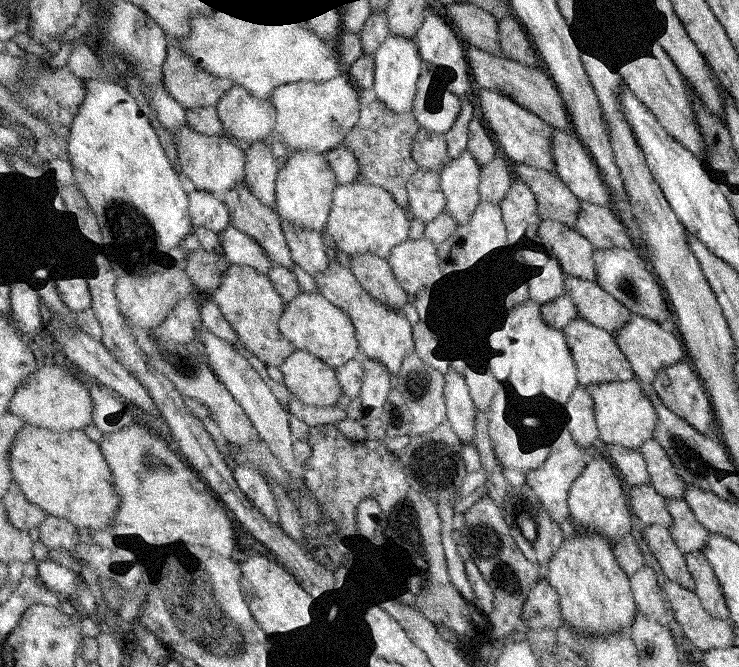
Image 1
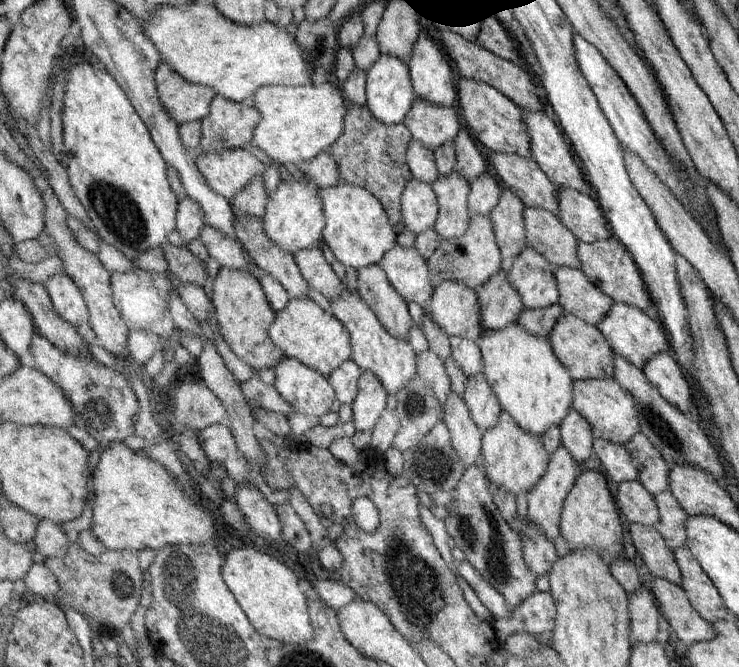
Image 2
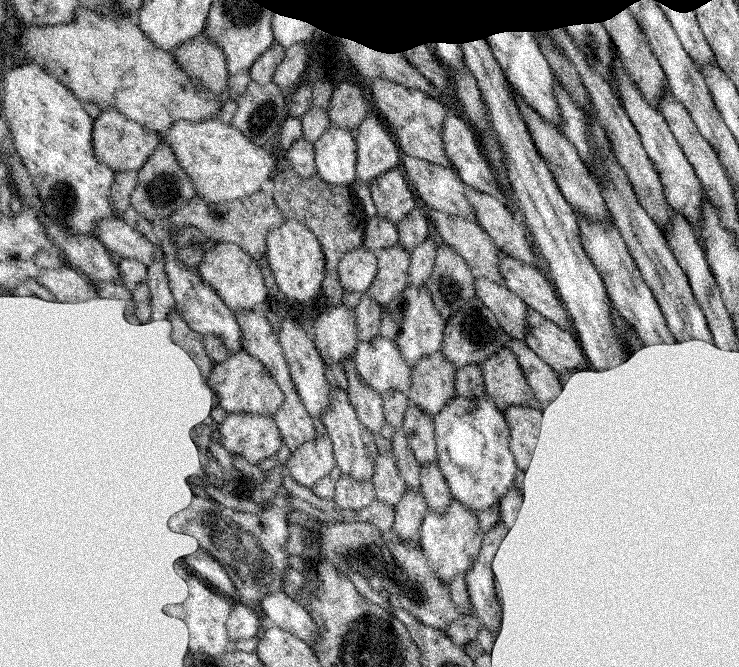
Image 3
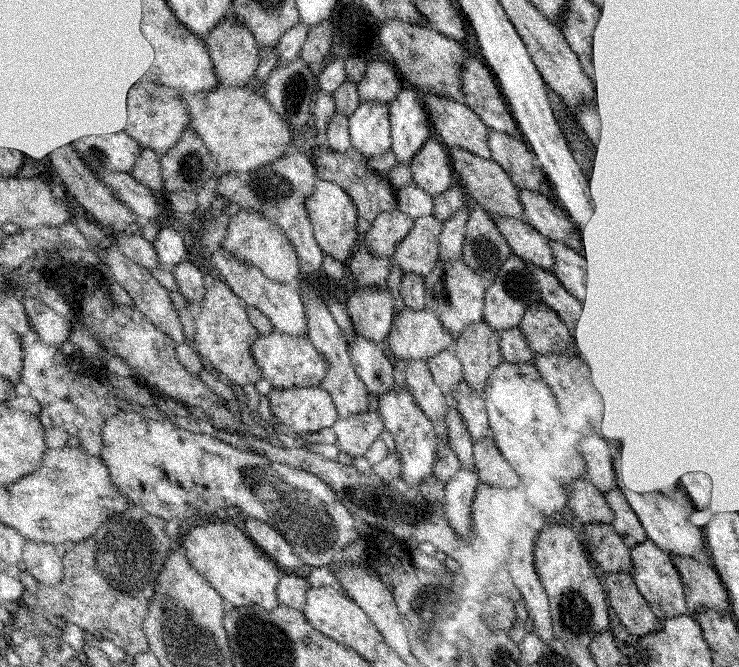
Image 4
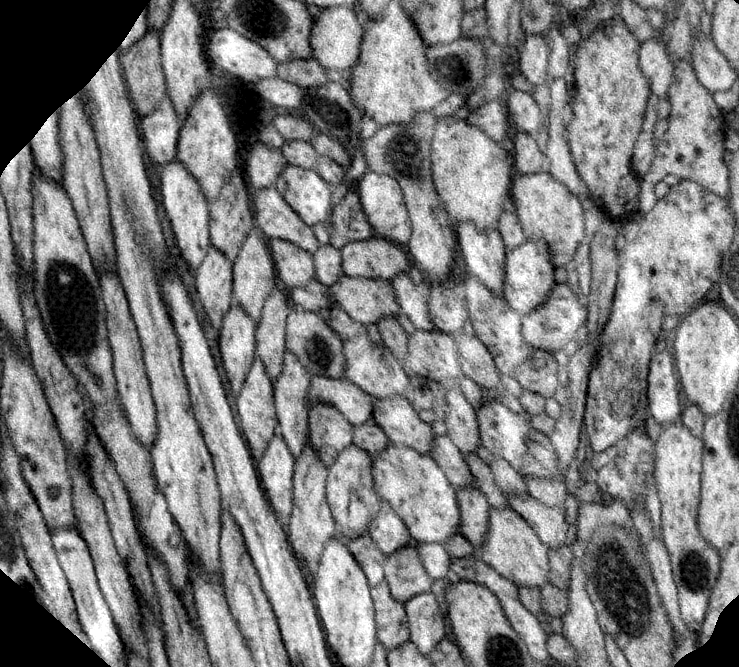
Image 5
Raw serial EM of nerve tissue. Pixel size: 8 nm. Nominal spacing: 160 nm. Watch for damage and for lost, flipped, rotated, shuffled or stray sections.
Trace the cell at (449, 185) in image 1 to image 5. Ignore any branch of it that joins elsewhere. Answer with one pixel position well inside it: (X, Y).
(367, 300)

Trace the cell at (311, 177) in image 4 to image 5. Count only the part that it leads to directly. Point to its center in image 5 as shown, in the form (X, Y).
(402, 151)

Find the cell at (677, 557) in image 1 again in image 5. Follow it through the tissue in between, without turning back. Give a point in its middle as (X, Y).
(427, 629)

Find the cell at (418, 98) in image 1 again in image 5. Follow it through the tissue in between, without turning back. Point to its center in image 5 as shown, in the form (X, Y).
(295, 265)

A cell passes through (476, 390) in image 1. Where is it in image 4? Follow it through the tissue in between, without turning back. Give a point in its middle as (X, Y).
(490, 469)

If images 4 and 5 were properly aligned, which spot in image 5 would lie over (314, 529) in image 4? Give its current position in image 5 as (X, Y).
(622, 405)

